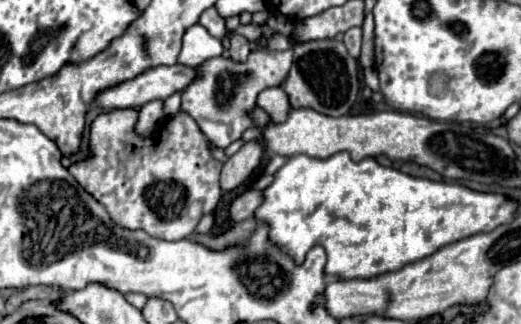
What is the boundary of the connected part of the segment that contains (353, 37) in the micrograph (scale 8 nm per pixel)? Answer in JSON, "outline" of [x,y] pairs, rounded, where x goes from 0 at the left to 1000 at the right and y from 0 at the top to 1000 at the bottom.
{"outline":[[[676,86],[660,105],[660,142],[668,148],[668,160],[676,173],[691,167],[691,123],[695,123],[695,93],[691,86]]]}

